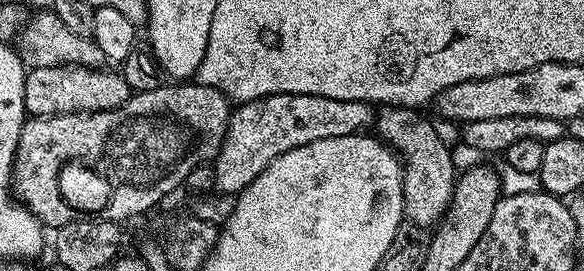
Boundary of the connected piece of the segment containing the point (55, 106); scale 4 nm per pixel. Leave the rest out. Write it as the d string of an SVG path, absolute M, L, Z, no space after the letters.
M71 65L33 67L24 76L24 110L32 117L113 111L123 105L133 93L126 85L123 74L116 69Z

